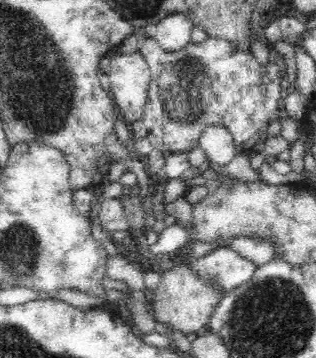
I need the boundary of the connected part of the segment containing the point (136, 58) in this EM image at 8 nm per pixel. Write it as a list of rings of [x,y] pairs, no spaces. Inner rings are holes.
[[[139,51],[111,54],[108,75],[111,79],[110,94],[115,99],[115,105],[123,111],[125,121],[140,121],[144,117],[144,105],[153,75],[142,54]]]

